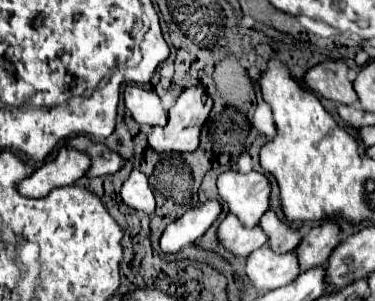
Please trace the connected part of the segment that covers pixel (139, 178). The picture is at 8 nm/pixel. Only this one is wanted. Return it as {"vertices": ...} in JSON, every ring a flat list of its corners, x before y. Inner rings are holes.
{"vertices":[[132,170,130,178,124,182,122,190,122,200,134,208,134,210,142,210,146,214,152,214,154,212,154,206,156,206,156,200,154,200,154,192,148,184,148,178,140,172,140,170]]}

